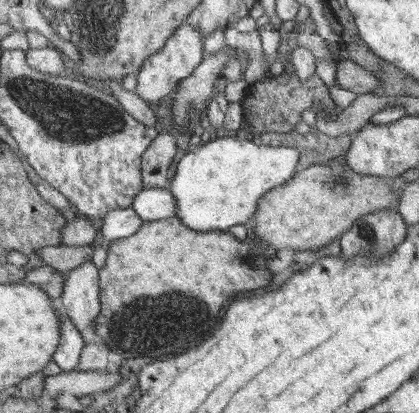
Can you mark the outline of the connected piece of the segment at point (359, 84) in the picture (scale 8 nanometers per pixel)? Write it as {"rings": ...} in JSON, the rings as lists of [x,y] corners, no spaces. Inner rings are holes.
{"rings":[[[349,58],[337,63],[336,74],[338,84],[344,90],[355,92],[357,95],[373,92],[380,84],[380,80],[372,71],[354,63]]]}

